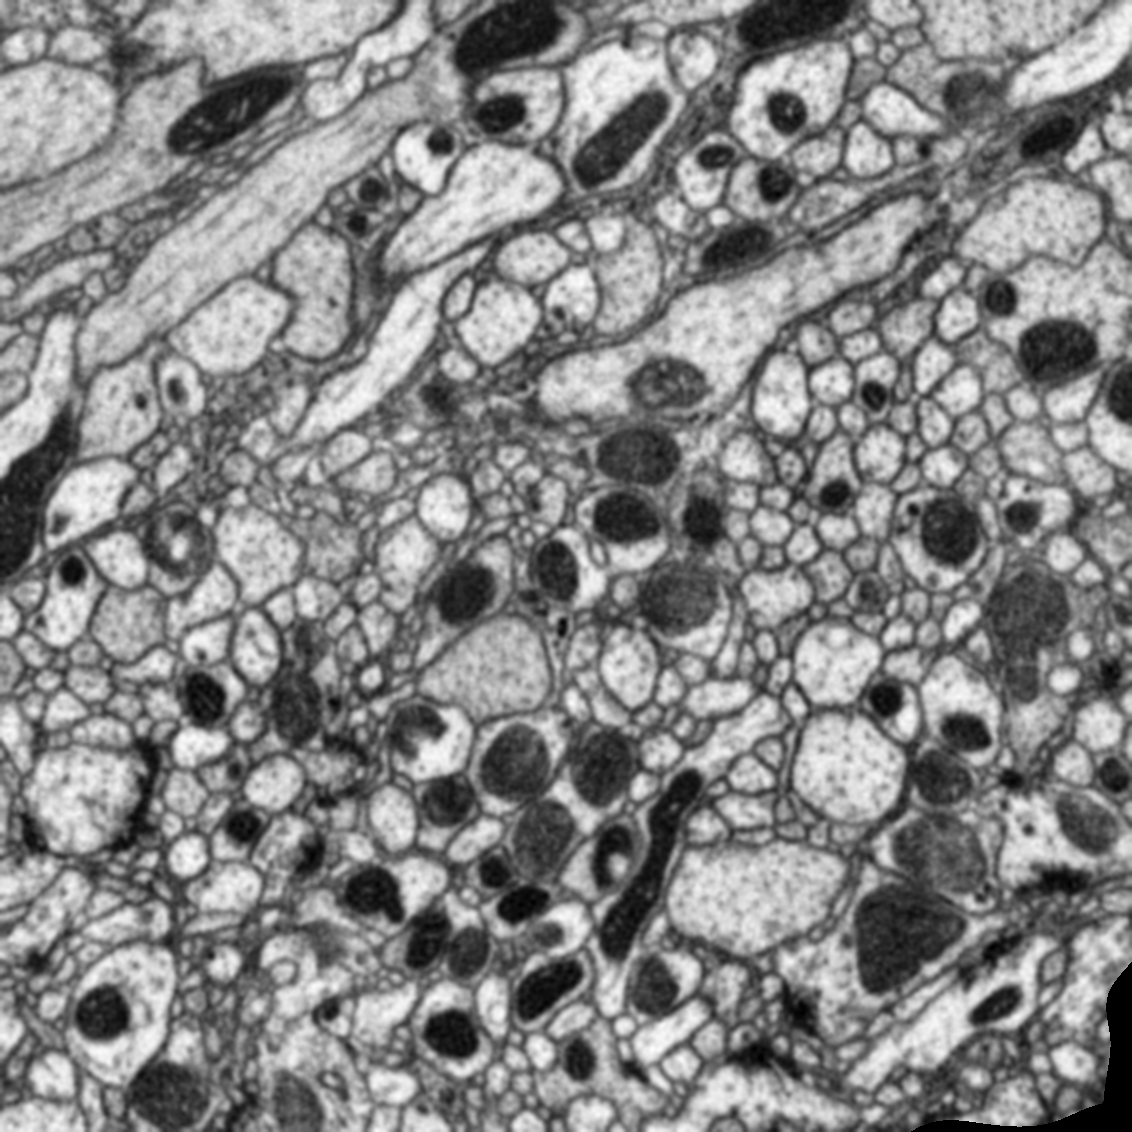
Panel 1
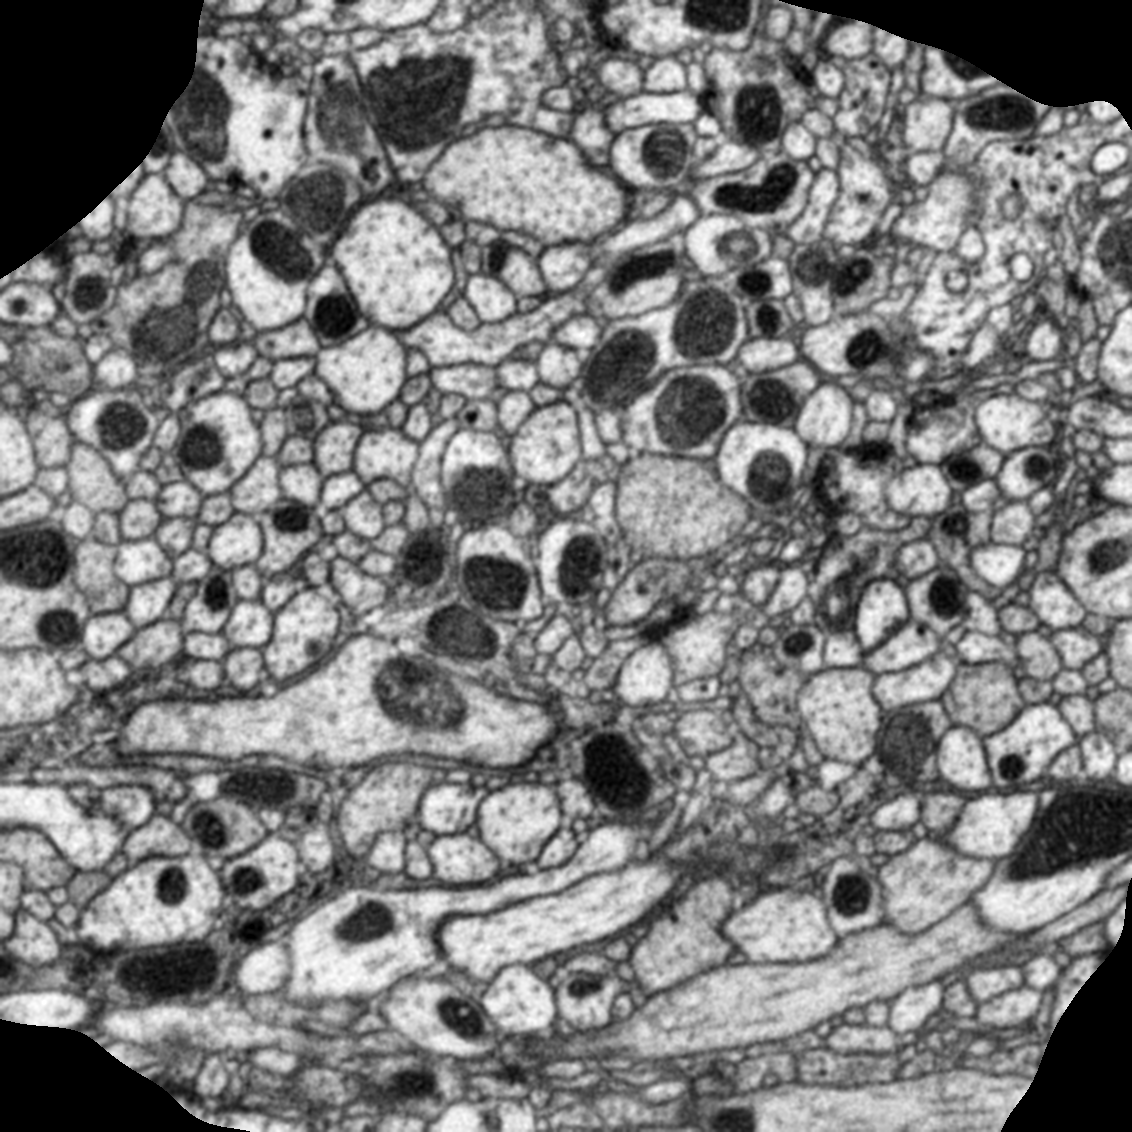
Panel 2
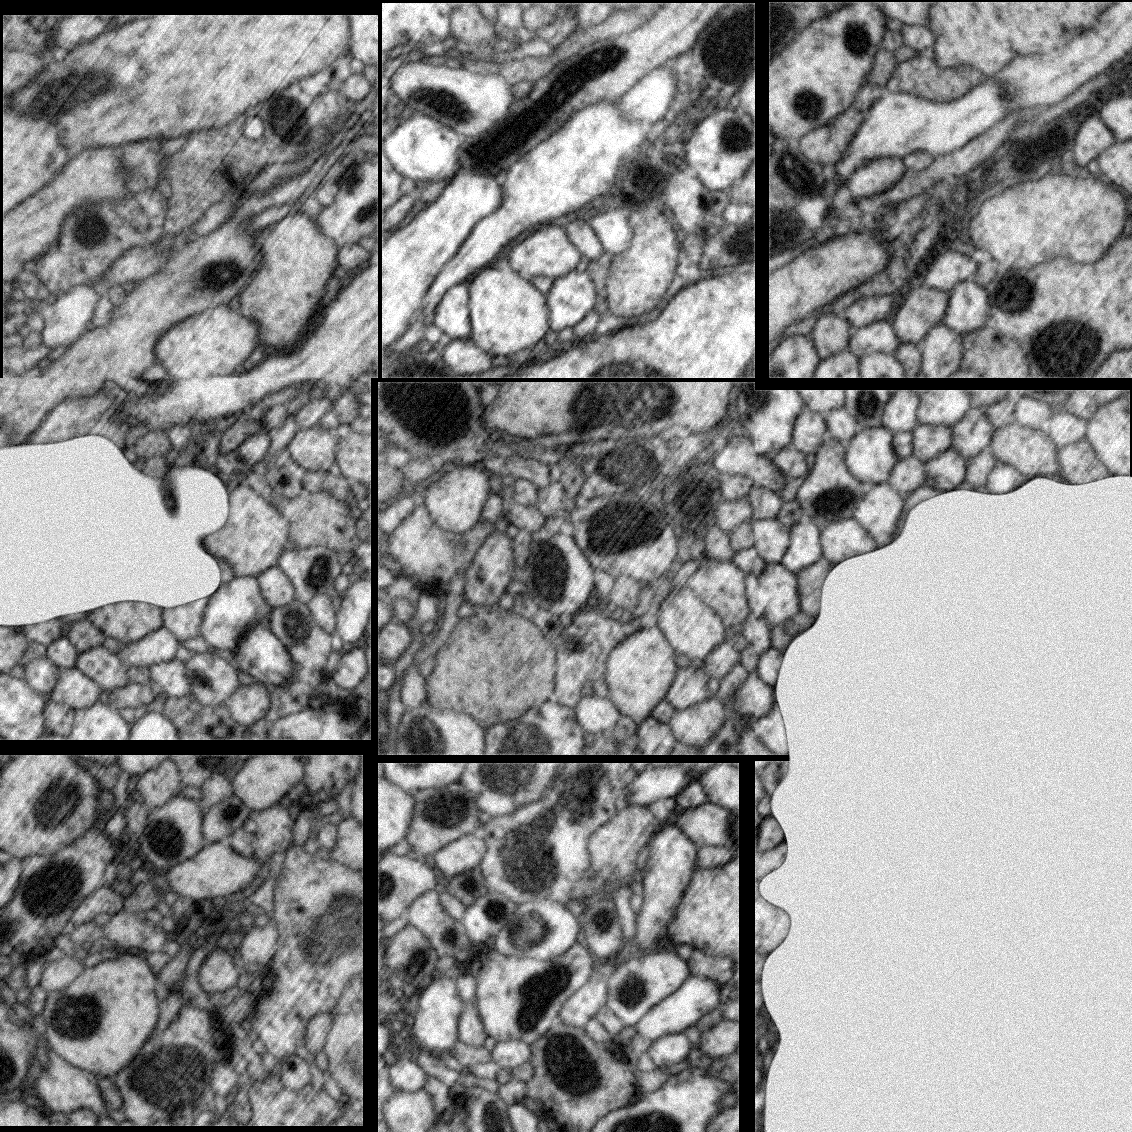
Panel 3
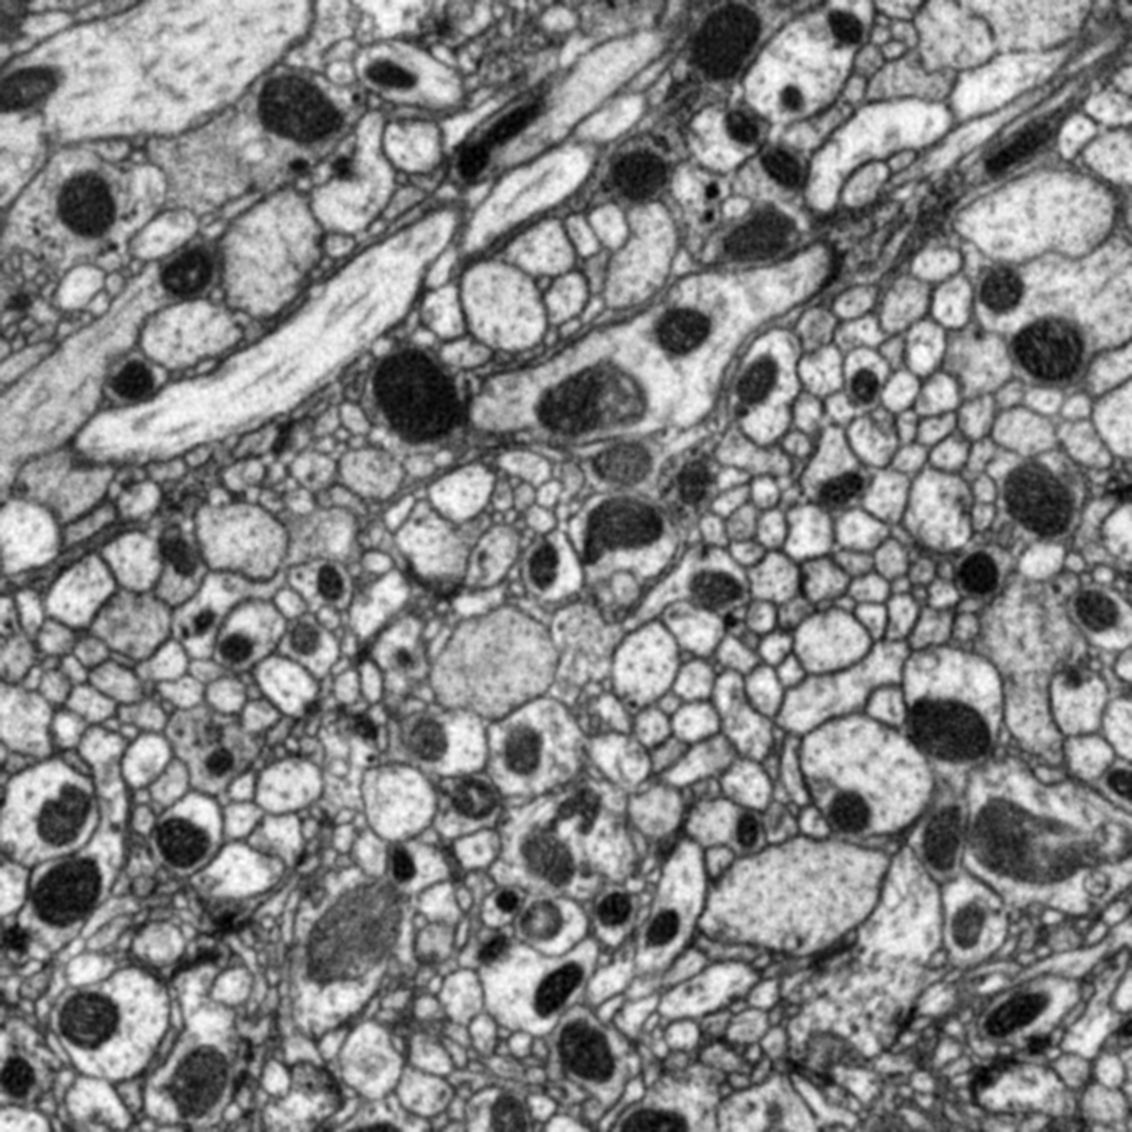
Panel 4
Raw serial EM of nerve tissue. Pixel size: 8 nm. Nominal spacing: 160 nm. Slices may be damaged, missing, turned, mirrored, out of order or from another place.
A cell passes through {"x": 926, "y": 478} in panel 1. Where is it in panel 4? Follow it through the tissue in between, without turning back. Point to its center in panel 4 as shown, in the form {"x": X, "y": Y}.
{"x": 951, "y": 455}

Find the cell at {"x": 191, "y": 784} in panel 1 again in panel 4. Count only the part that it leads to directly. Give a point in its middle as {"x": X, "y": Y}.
{"x": 175, "y": 784}

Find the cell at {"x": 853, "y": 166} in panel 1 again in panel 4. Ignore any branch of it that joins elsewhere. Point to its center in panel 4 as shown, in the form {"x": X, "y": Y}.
{"x": 864, "y": 189}

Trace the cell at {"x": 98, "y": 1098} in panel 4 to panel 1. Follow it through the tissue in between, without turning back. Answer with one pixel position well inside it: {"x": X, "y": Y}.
{"x": 54, "y": 1076}

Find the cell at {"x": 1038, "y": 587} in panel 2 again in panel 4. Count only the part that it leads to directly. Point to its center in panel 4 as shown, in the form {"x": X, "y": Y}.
{"x": 64, "y": 892}

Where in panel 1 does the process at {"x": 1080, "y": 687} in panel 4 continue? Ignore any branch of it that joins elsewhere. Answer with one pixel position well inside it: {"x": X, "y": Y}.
{"x": 1099, "y": 725}

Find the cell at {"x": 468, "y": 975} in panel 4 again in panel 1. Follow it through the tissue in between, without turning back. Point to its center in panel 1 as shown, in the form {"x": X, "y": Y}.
{"x": 446, "y": 1029}

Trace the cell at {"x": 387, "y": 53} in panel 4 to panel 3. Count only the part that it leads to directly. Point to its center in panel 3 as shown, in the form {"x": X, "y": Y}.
{"x": 471, "y": 104}

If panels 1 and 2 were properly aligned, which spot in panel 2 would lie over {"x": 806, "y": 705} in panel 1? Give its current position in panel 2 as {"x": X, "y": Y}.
{"x": 407, "y": 339}

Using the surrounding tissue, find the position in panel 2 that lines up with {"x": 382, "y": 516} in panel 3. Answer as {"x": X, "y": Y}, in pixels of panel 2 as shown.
{"x": 711, "y": 693}

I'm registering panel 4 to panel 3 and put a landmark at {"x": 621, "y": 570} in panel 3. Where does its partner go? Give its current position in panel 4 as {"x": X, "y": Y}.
{"x": 620, "y": 566}

